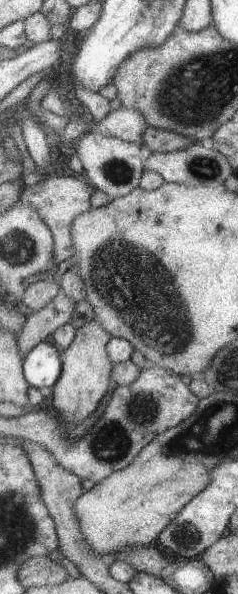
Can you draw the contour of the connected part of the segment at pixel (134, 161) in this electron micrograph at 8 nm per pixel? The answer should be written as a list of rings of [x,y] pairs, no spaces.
[[[91,130],[76,144],[76,152],[84,164],[84,177],[97,190],[105,191],[112,197],[121,198],[142,186],[147,170],[141,144]]]

